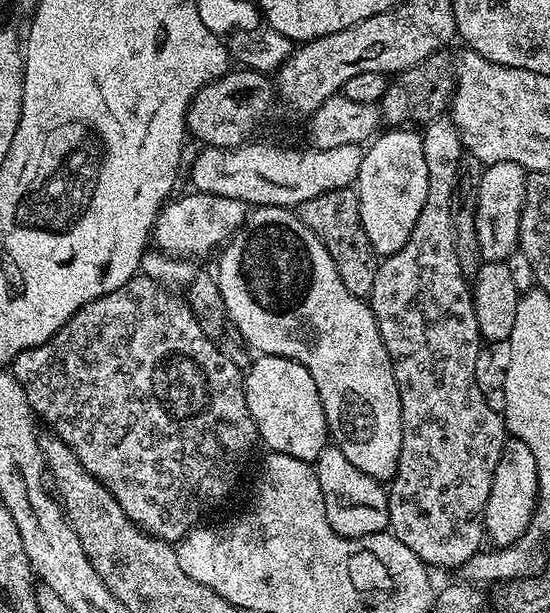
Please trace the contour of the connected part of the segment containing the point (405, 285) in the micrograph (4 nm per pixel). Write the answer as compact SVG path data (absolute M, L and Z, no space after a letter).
M440 118L424 125L423 135L423 157L427 164L427 198L423 203L423 208L419 213L419 218L415 222L414 229L411 230L410 237L404 242L402 248L397 253L386 255L377 265L375 274L375 286L371 286L371 294L367 297L367 303L373 310L373 317L379 326L379 334L387 346L387 354L391 358L391 366L395 374L395 382L399 386L399 402L401 403L401 417L403 418L403 442L401 443L401 453L397 463L397 474L393 477L387 488L389 498L389 527L403 546L411 549L426 566L430 569L452 568L457 570L461 564L467 562L476 552L480 552L487 540L485 531L485 507L487 498L491 494L491 482L495 474L495 466L499 466L501 451L507 439L507 429L500 411L497 412L485 401L485 396L481 393L481 384L477 381L477 359L481 356L481 331L479 322L475 322L475 306L473 305L473 290L470 281L460 269L458 255L455 252L455 234L452 233L451 224L451 204L456 190L457 171L463 157L463 145L461 143L461 132L454 126L452 119Z

